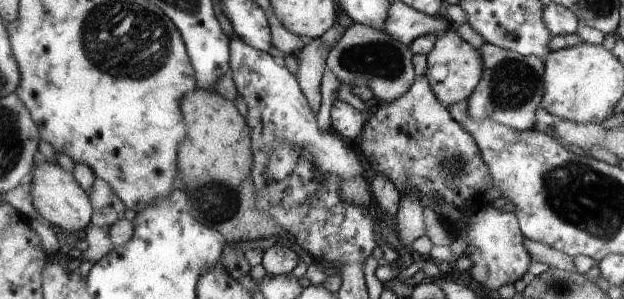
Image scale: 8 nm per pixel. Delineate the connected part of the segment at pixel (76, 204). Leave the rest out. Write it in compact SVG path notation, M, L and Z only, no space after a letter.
M38 157L34 163L34 170L31 171L27 180L31 183L30 195L34 209L44 219L50 221L51 225L60 227L66 233L75 233L90 223L94 208L91 206L91 198L87 191L76 181L74 174L63 168L57 161L49 161L46 158Z

